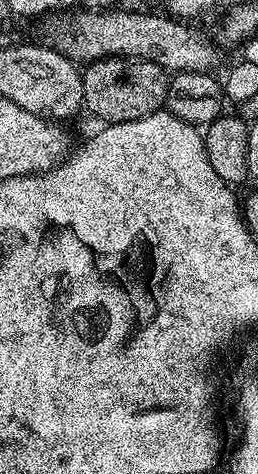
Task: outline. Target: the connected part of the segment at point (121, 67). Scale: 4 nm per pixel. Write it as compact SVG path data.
M104 57L102 61L90 61L84 66L81 78L83 79L83 95L85 96L84 108L90 109L97 117L102 117L102 122L112 123L115 121L134 121L135 119L143 119L147 115L158 112L165 104L165 96L169 90L170 74L159 68L155 63L144 61L143 59L135 59L134 57Z

